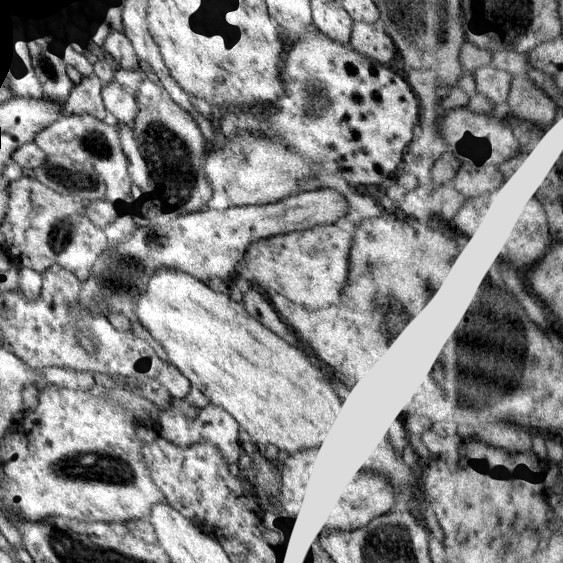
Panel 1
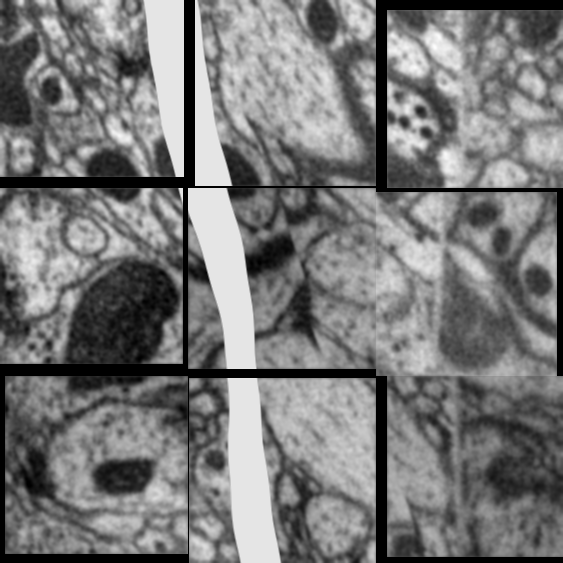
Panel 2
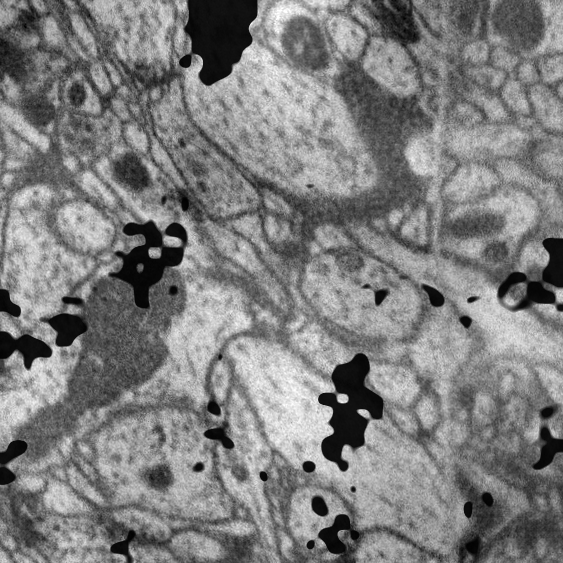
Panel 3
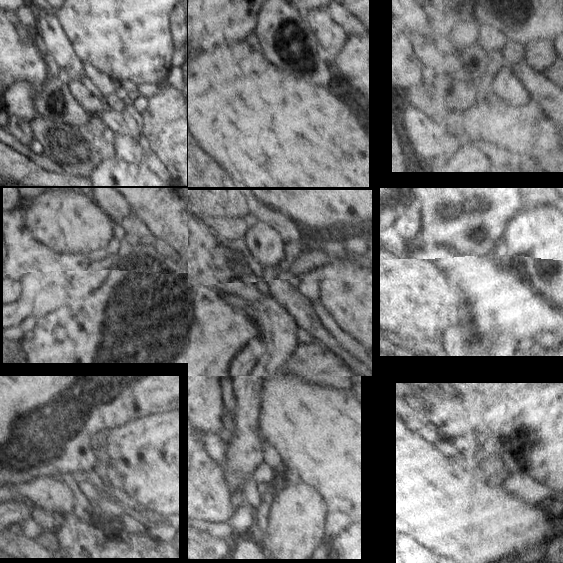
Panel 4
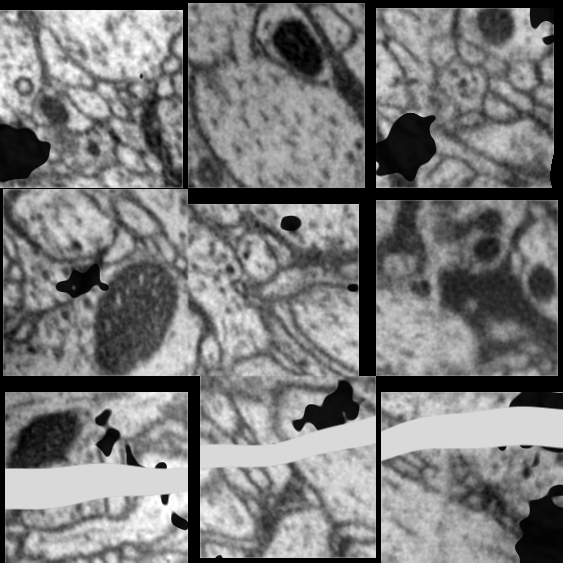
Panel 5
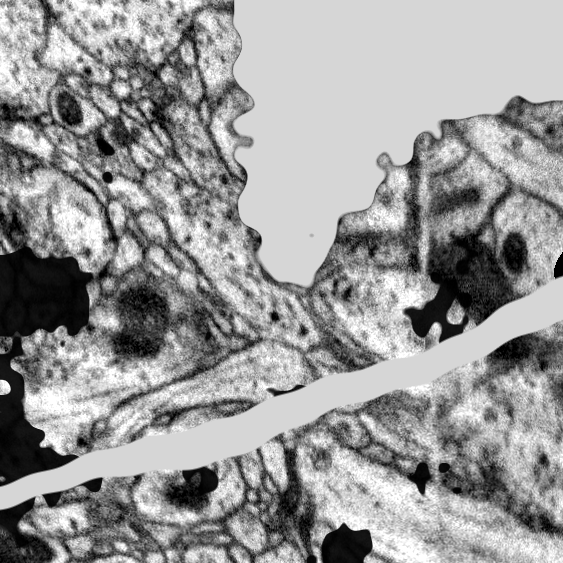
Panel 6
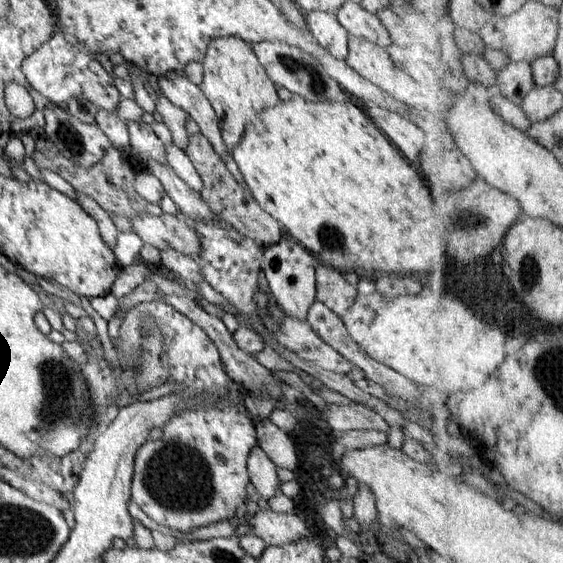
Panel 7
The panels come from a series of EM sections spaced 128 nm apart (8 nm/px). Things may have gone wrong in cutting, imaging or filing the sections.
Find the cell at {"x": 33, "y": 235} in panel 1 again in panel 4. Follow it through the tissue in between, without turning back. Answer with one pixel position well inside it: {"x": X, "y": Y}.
{"x": 56, "y": 278}

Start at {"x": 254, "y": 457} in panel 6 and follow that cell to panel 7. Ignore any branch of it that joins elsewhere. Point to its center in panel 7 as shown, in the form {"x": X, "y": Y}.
{"x": 262, "y": 470}

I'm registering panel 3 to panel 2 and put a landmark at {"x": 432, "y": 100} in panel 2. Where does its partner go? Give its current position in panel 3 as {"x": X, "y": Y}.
{"x": 414, "y": 105}

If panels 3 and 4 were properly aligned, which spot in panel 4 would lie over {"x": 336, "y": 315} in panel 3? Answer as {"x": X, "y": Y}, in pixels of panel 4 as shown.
{"x": 347, "y": 321}

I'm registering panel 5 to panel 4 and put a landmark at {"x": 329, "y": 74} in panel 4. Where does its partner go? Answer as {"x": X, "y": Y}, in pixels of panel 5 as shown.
{"x": 331, "y": 68}

